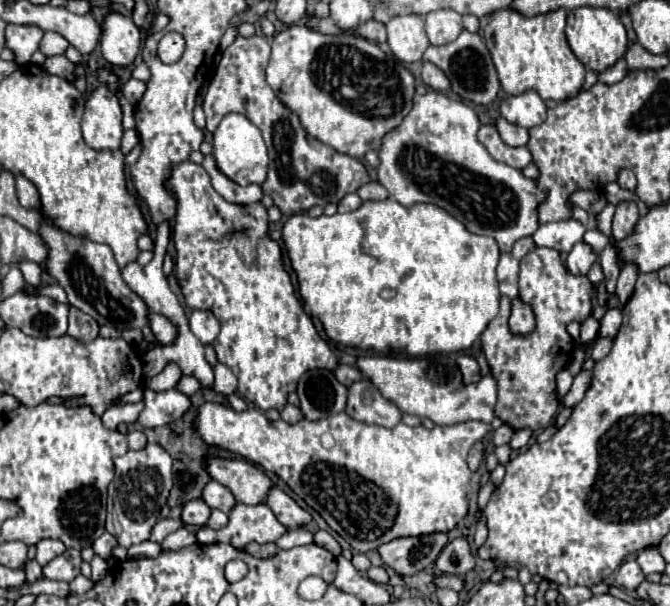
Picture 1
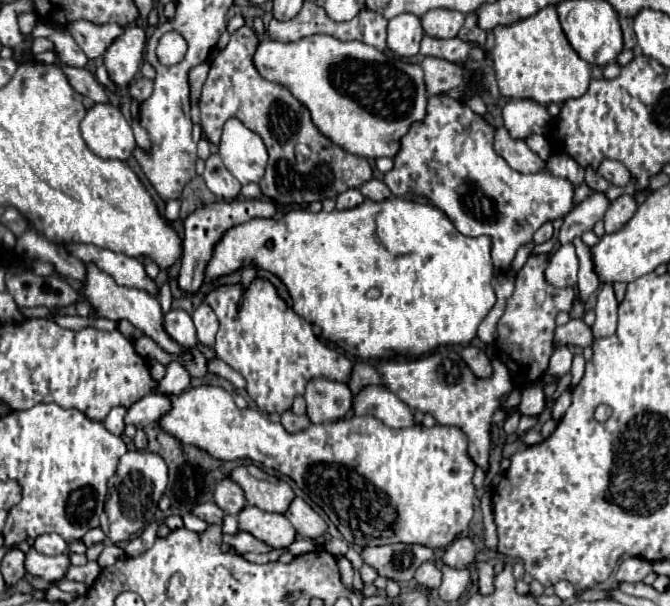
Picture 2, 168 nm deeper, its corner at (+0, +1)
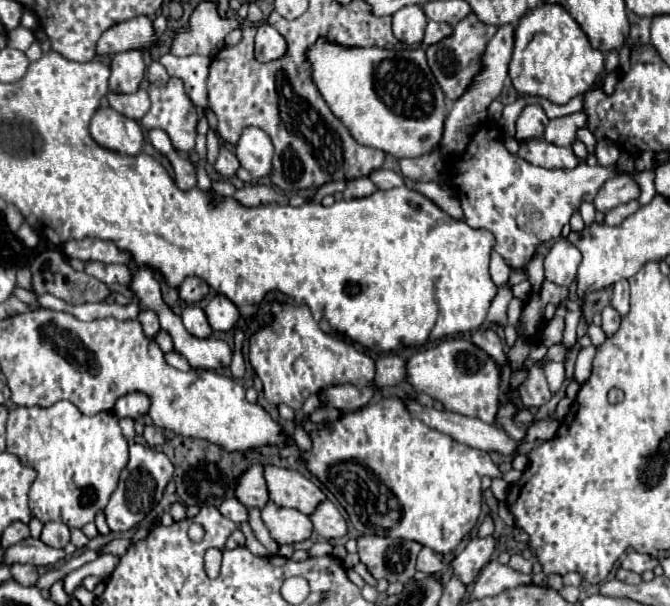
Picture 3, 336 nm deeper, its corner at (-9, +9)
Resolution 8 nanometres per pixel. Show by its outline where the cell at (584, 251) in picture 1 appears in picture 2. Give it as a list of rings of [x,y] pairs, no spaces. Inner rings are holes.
[[[572,243],[562,245],[552,253],[550,263],[546,267],[546,279],[554,287],[576,287],[578,283],[578,257],[576,247]]]

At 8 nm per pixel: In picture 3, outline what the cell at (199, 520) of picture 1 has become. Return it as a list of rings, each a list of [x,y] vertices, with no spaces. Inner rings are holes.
[[[227,499],[227,501],[223,501],[223,505],[219,507],[219,511],[227,519],[235,521],[237,525],[241,525],[241,523],[245,523],[249,519],[249,509],[239,499]]]

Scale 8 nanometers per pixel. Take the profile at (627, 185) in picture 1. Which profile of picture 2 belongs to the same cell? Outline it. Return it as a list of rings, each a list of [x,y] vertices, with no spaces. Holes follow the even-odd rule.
[[[604,161],[600,167],[598,167],[598,173],[608,179],[612,185],[618,185],[618,187],[626,187],[630,183],[630,171],[620,163],[620,161]]]

